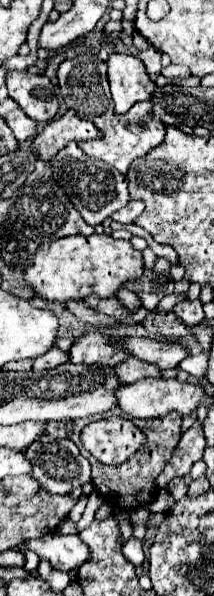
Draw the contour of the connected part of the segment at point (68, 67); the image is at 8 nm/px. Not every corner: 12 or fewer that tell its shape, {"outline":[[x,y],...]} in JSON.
{"outline":[[88,51],[58,69],[60,95],[104,133],[78,143],[126,175],[164,141],[150,101],[114,115],[106,63]]}

